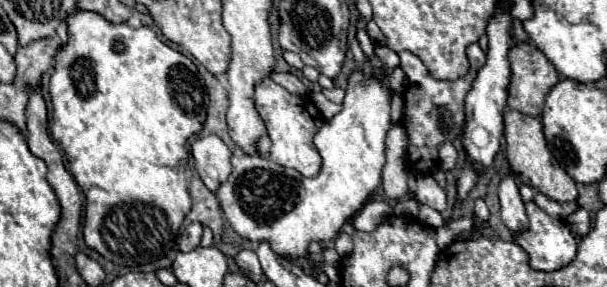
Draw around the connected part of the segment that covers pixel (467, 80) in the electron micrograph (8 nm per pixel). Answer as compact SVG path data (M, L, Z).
M473 43L467 49L467 57L471 63L471 69L467 71L467 75L455 79L455 81L437 81L427 73L427 67L421 63L421 59L409 51L399 53L401 57L401 69L405 71L409 85L407 91L403 95L405 99L405 115L403 115L403 125L409 133L409 147L407 147L407 155L409 155L409 167L417 173L431 173L437 167L437 159L439 159L439 145L445 141L453 141L455 137L459 137L463 133L463 125L465 125L465 113L463 113L463 99L467 95L467 91L471 89L477 71L485 65L487 57L483 53L483 49Z

